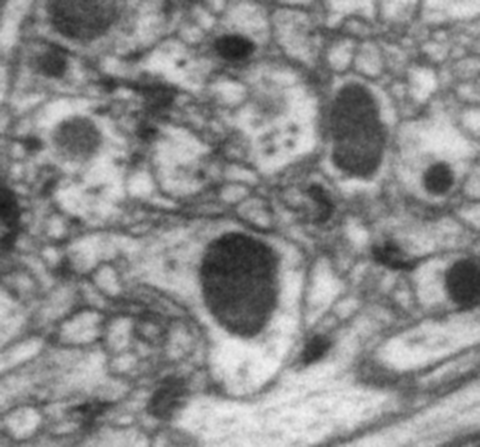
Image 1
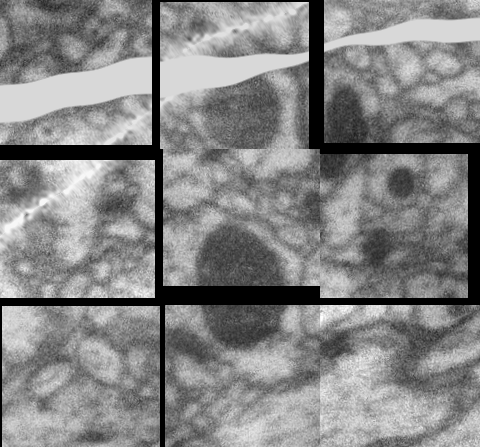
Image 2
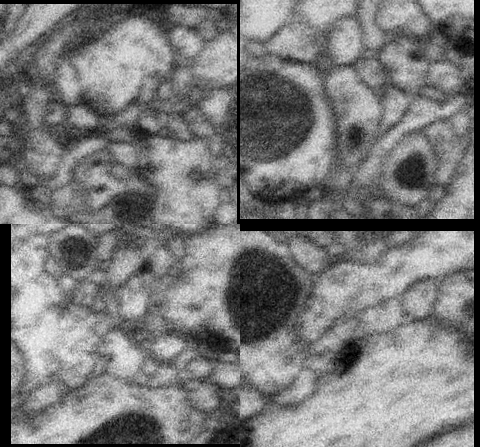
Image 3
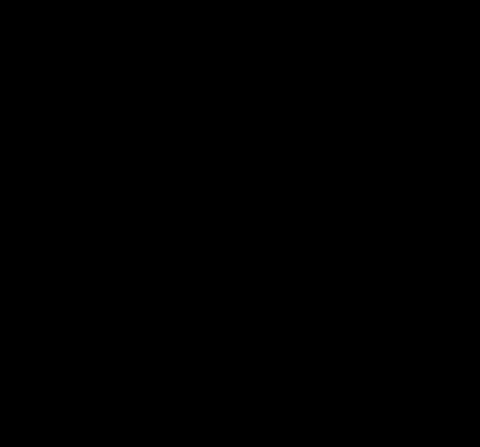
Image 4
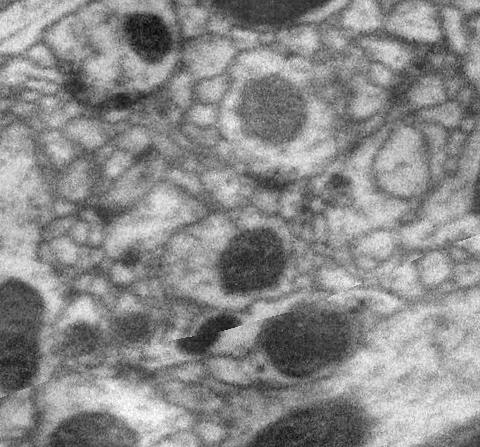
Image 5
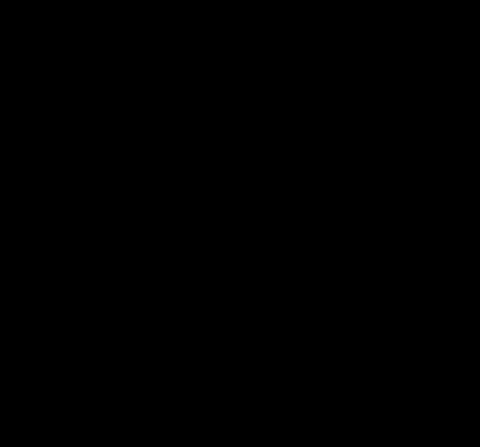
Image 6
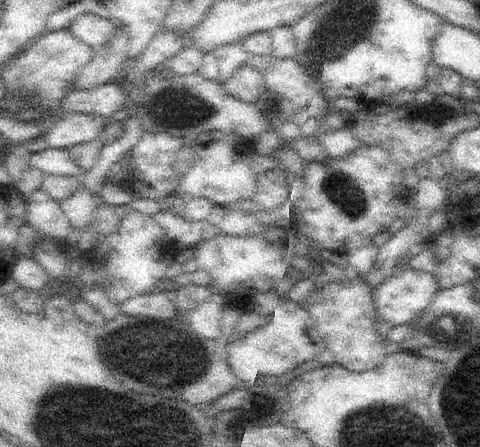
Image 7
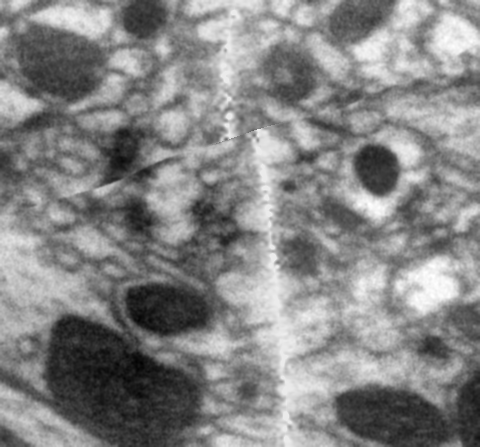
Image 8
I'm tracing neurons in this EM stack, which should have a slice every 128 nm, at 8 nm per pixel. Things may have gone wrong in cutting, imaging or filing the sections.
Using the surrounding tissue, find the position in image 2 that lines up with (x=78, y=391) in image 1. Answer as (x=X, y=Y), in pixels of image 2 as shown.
(x=85, y=429)

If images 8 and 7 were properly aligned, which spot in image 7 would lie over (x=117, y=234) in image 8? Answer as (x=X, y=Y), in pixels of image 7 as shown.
(x=87, y=280)

